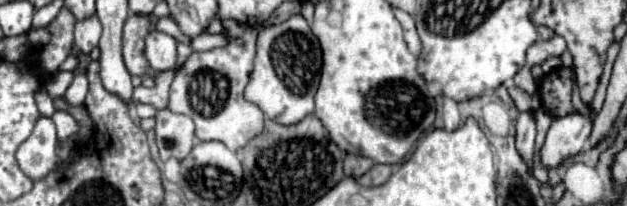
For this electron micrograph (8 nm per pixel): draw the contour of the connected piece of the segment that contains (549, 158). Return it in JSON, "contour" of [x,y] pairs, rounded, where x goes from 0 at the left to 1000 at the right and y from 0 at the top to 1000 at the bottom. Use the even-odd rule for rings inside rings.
{"contour":[[[936,510],[936,529],[939,558],[927,558],[923,539],[917,539],[901,568],[885,568],[863,714],[863,782],[872,820],[885,820],[901,772],[933,723],[949,578],[943,510]]]}

